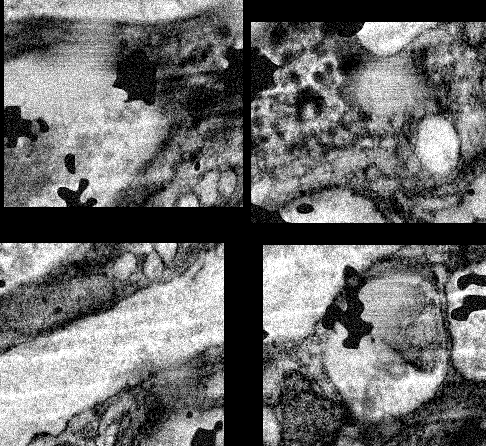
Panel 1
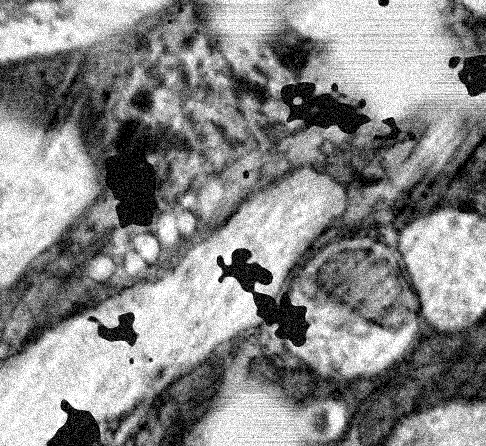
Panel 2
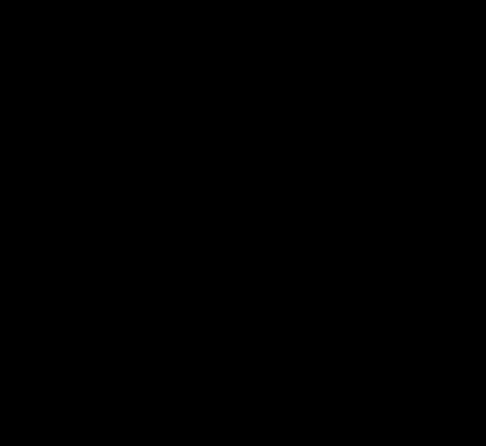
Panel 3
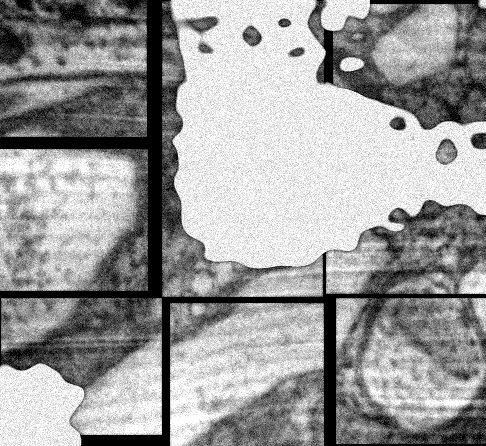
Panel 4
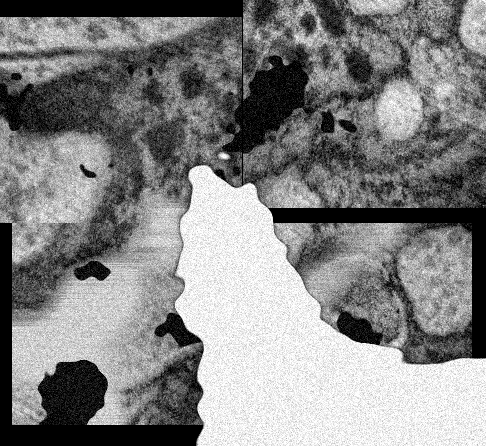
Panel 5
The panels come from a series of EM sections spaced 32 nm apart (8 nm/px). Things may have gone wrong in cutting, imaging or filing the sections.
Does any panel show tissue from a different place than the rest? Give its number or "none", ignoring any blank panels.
none

